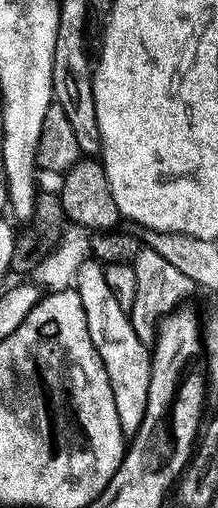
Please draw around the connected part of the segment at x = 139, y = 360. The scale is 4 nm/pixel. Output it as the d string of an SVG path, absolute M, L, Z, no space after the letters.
M88 261L77 270L76 283L73 288L81 297L81 309L85 309L85 321L89 325L89 337L93 337L93 345L105 365L105 373L109 377L109 385L113 389L113 401L117 404L117 421L121 421L124 436L134 436L143 421L145 405L149 397L149 377L151 376L152 352L148 346L138 340L133 325L128 319L128 312L121 309L109 285L103 276L103 267L98 262Z

